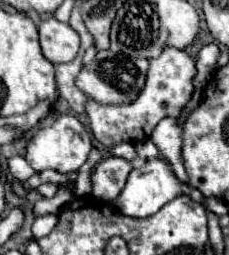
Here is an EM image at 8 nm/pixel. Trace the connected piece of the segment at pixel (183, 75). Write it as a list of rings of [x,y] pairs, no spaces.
[[[165,48],[159,58],[149,60],[149,72],[143,86],[143,92],[131,104],[99,104],[95,100],[87,100],[87,116],[89,128],[93,136],[103,146],[113,146],[119,142],[139,142],[151,136],[153,128],[165,116],[177,116],[183,106],[189,102],[193,94],[193,78],[195,78],[195,60],[179,48]]]

